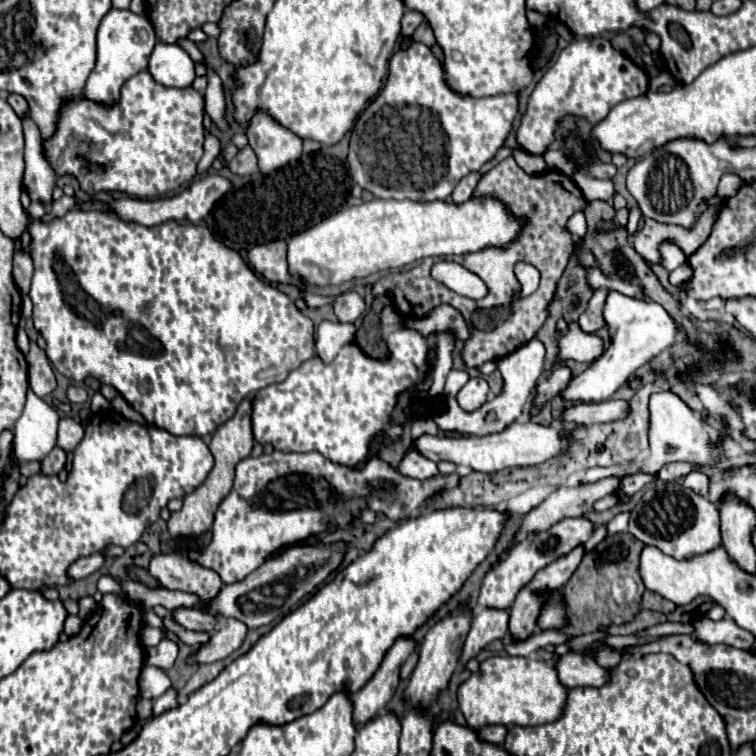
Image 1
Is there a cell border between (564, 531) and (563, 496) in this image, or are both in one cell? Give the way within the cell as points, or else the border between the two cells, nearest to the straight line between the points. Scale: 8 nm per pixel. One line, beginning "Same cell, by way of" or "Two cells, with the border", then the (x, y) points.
Two cells, with the border (508, 548), (512, 548), (520, 543), (520, 541), (523, 541), (531, 532), (542, 534), (564, 519), (584, 516)

